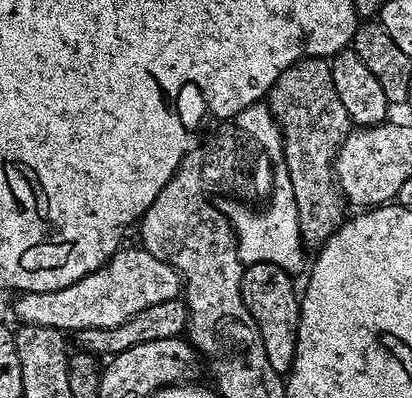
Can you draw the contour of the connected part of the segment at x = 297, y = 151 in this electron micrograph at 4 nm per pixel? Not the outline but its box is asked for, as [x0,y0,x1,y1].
[266,57,354,249]

